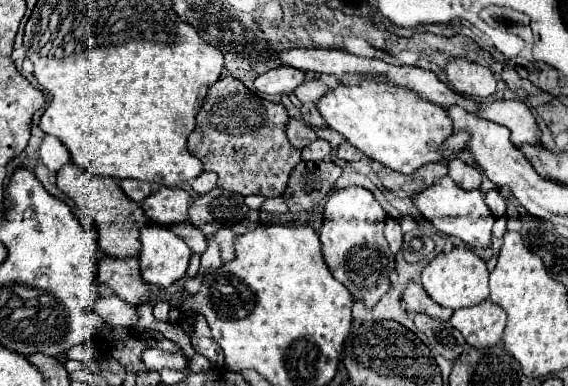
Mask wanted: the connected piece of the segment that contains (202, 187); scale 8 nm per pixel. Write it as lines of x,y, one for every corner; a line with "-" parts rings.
203,171
195,181
193,181
193,191
195,193
199,193
199,195
205,195
205,193
209,193
213,187
215,187
215,183
217,183
217,175
215,173
207,173
207,171

